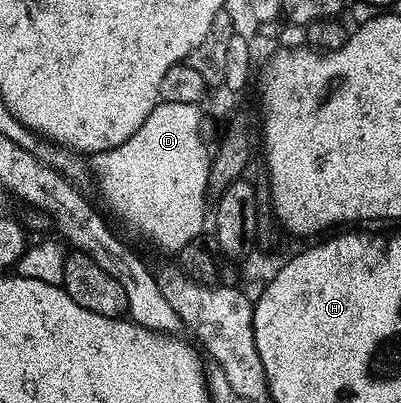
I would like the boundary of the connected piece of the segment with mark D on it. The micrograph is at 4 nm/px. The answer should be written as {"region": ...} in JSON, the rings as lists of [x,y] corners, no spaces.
{"region":[[[161,101],[146,116],[142,128],[130,136],[118,148],[105,150],[91,159],[90,166],[94,178],[100,181],[100,194],[108,201],[108,206],[129,226],[144,238],[149,238],[164,250],[179,252],[190,240],[205,233],[204,198],[209,197],[208,177],[210,176],[210,150],[204,147],[204,118],[200,106],[194,104],[174,104]]]}

